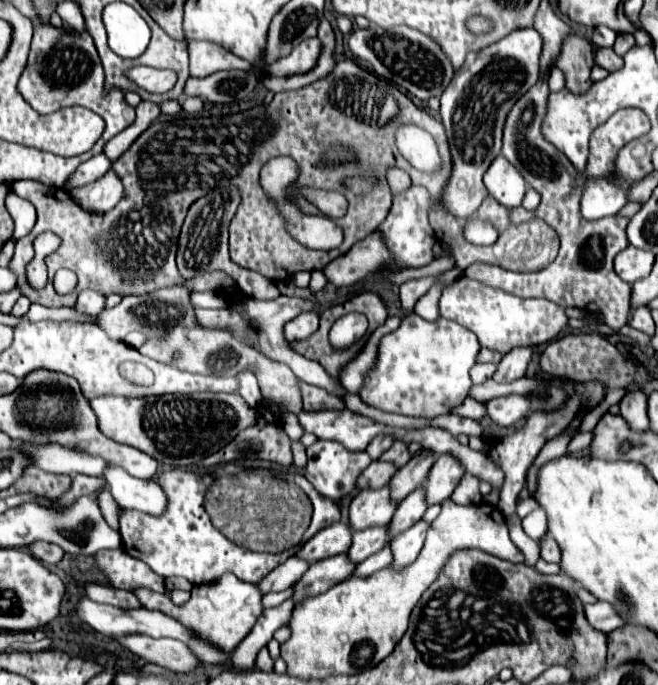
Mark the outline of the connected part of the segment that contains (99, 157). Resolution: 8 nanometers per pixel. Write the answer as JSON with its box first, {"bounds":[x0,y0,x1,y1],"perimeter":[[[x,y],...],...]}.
{"bounds":[65,153,111,191],"perimeter":[[[97,153],[95,157],[81,163],[81,167],[77,167],[77,175],[73,175],[73,179],[69,179],[69,183],[65,183],[65,189],[69,191],[69,189],[75,189],[75,187],[93,183],[99,177],[103,177],[109,169],[111,169],[111,161],[103,153]]]}

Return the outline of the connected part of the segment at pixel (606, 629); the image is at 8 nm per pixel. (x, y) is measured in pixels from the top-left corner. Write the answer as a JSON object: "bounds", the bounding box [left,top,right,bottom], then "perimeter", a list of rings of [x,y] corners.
{"bounds":[585,601,623,633],"perimeter":[[[595,601],[591,605],[585,605],[585,617],[587,623],[603,633],[611,633],[617,627],[623,627],[623,619],[619,619],[617,611],[607,601]]]}

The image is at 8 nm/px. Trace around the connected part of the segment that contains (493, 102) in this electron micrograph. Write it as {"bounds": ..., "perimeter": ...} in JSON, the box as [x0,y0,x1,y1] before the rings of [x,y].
{"bounds":[439,28,542,219],"perimeter":[[[525,28],[513,31],[509,37],[503,37],[501,41],[497,41],[481,51],[469,53],[465,63],[461,65],[461,69],[455,71],[451,85],[441,95],[441,119],[443,119],[443,125],[447,131],[447,139],[449,139],[453,169],[451,169],[451,177],[449,177],[447,185],[441,191],[439,201],[441,201],[441,207],[447,213],[451,213],[453,217],[461,217],[461,219],[471,217],[479,209],[483,199],[489,195],[483,185],[483,175],[485,175],[487,167],[491,165],[491,161],[501,153],[501,131],[503,131],[505,115],[509,113],[513,103],[523,93],[527,93],[529,87],[533,83],[537,83],[539,79],[539,58],[542,44],[542,37],[534,28]]]}

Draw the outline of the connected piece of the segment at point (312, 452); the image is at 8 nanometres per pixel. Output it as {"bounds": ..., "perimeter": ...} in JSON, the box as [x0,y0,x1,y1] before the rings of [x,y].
{"bounds":[305,439,373,501],"perimeter":[[[321,439],[317,443],[313,443],[311,447],[307,447],[307,457],[309,457],[309,463],[305,467],[305,479],[311,481],[317,491],[321,491],[325,497],[329,497],[333,501],[355,493],[355,481],[357,481],[359,473],[373,461],[373,459],[369,459],[367,451],[353,453],[353,451],[347,451],[337,441],[321,441]]]}

